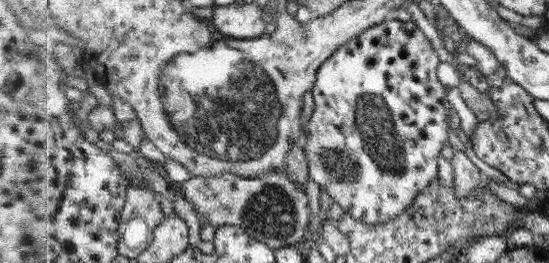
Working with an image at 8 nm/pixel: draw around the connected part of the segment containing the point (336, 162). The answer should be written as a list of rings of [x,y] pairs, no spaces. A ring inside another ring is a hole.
[[[395,16],[386,18],[380,24],[375,24],[364,32],[358,33],[354,38],[348,39],[339,46],[321,65],[316,73],[316,80],[311,88],[314,98],[314,110],[310,119],[304,126],[306,132],[306,145],[303,147],[308,162],[308,175],[310,180],[324,188],[332,201],[344,210],[344,213],[352,215],[354,219],[364,224],[376,225],[384,223],[397,217],[401,217],[406,209],[410,209],[418,195],[426,190],[434,179],[438,178],[438,156],[444,144],[448,143],[448,112],[453,109],[447,97],[447,86],[442,86],[436,78],[436,68],[440,64],[440,58],[434,52],[428,38],[422,34],[414,21],[400,21]]]

